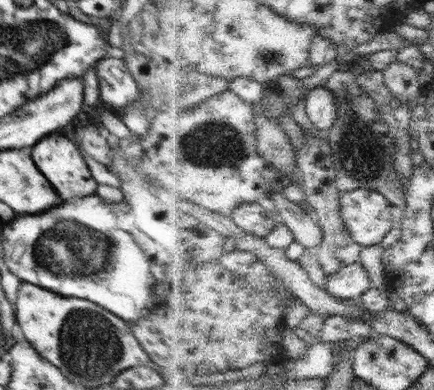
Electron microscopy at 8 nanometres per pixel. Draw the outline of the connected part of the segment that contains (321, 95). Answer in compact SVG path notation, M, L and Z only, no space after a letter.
M326 86L316 87L309 92L307 112L316 128L322 133L327 133L337 123L339 117L336 96Z

